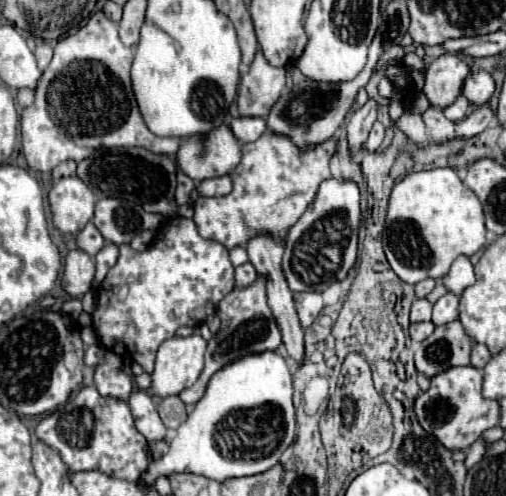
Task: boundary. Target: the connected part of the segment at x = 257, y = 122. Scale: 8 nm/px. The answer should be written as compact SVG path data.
M235 117L235 119L231 119L229 127L239 143L251 143L267 131L265 119L261 119L261 117Z

